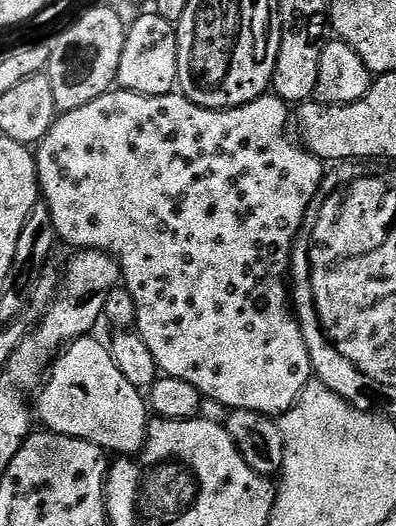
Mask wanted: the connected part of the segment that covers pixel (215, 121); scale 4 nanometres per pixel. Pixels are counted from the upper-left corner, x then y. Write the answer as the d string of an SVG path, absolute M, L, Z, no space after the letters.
M121 88L111 89L109 94L102 94L96 100L92 100L88 104L84 104L84 108L76 108L75 110L67 110L59 113L54 119L52 128L43 136L42 141L36 146L36 161L38 164L38 188L41 197L48 204L48 208L52 212L52 224L56 228L59 239L73 248L85 248L88 250L105 250L106 253L114 255L118 260L118 269L120 271L121 281L124 288L134 298L134 315L136 317L136 333L144 340L144 344L148 344L148 352L152 352L152 356L156 360L159 371L167 378L179 378L188 384L192 384L192 388L196 388L202 393L203 399L219 402L220 405L226 406L230 410L251 410L252 412L260 412L267 416L281 416L294 407L294 402L301 396L302 391L306 389L312 378L312 367L310 364L310 353L308 352L308 344L302 335L301 321L296 317L295 307L290 306L290 290L288 285L288 275L292 270L292 255L294 252L294 240L298 237L298 233L302 231L302 221L308 212L308 208L312 204L312 200L317 196L318 189L322 187L324 181L324 163L321 158L310 153L301 141L290 139L290 130L286 125L292 122L292 110L287 103L283 102L277 94L267 92L262 97L252 100L243 106L237 106L231 110L209 110L203 106L192 104L192 100L186 97L182 92L171 92L161 94L160 96L144 96L137 94L131 90Z

